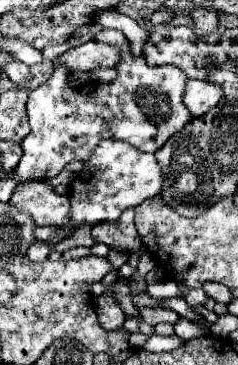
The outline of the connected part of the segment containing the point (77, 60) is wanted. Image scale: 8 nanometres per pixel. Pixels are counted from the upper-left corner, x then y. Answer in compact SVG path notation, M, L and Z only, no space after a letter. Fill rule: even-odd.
M88 41L60 57L56 57L54 67L64 65L68 71L90 71L98 67L116 67L120 61L120 49L96 41Z

